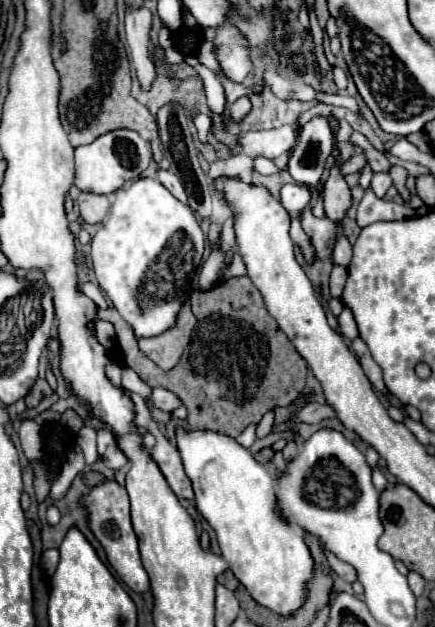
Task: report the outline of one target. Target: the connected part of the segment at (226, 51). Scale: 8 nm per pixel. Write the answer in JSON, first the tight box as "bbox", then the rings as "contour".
{"bbox":[213,26,251,82],"contour":[[[221,26],[217,28],[213,46],[225,76],[231,78],[233,82],[243,82],[251,72],[251,60],[245,36],[235,26]]]}

